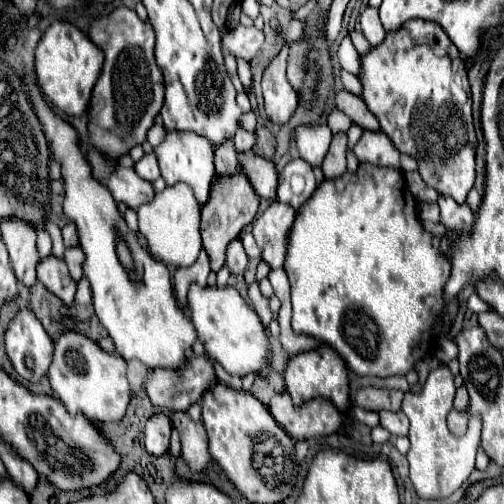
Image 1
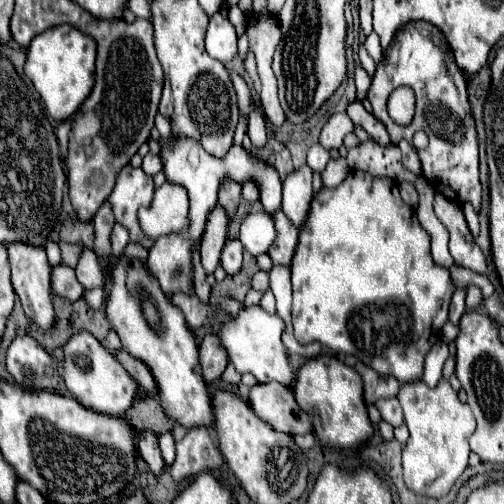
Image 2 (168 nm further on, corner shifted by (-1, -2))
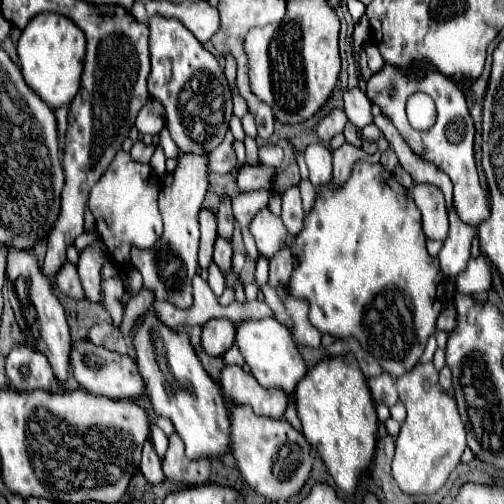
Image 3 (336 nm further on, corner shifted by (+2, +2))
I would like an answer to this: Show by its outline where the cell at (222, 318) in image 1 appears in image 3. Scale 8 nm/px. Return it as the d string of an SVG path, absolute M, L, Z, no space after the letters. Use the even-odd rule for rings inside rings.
M263 318L263 320L243 320L237 326L235 336L237 346L241 348L241 354L245 356L251 374L265 386L265 388L281 388L285 394L293 394L297 388L297 382L305 376L307 366L303 356L299 354L299 348L285 324L281 324L277 318Z

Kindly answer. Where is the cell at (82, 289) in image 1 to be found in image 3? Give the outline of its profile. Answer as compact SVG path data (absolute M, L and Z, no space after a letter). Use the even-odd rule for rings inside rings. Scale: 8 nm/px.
M111 276L111 278L103 280L103 300L101 300L101 306L109 310L115 326L121 326L121 322L123 322L123 306L119 302L121 292L123 292L121 276Z

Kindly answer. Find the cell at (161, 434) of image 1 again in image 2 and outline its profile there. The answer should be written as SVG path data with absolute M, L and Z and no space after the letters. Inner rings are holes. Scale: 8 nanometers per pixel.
M150 430L138 434L138 452L148 462L150 470L154 474L160 474L164 470L164 460L162 460L160 448L158 448L158 434L154 434Z

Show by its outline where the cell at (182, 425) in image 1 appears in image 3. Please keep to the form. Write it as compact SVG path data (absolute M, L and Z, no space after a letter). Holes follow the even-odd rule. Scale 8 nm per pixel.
M177 434L169 436L169 448L163 458L165 478L185 484L203 484L209 480L209 466L211 466L209 460L199 460L199 462L187 460L181 438Z

